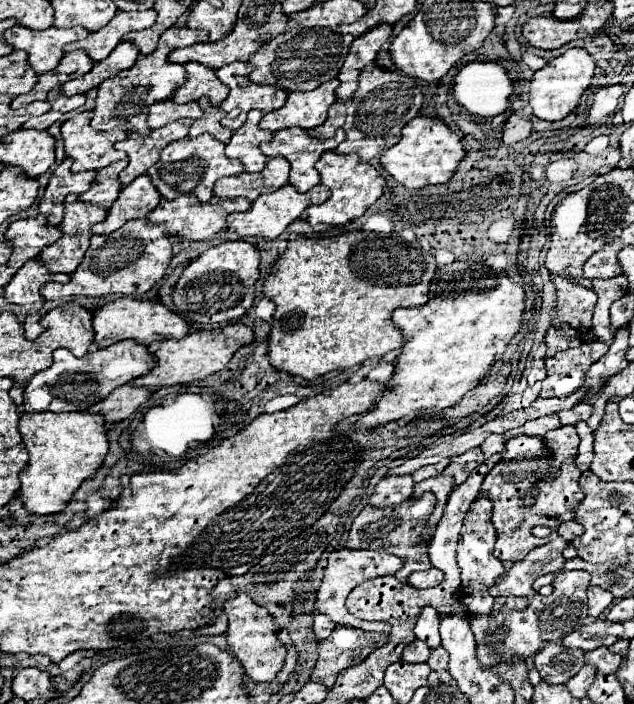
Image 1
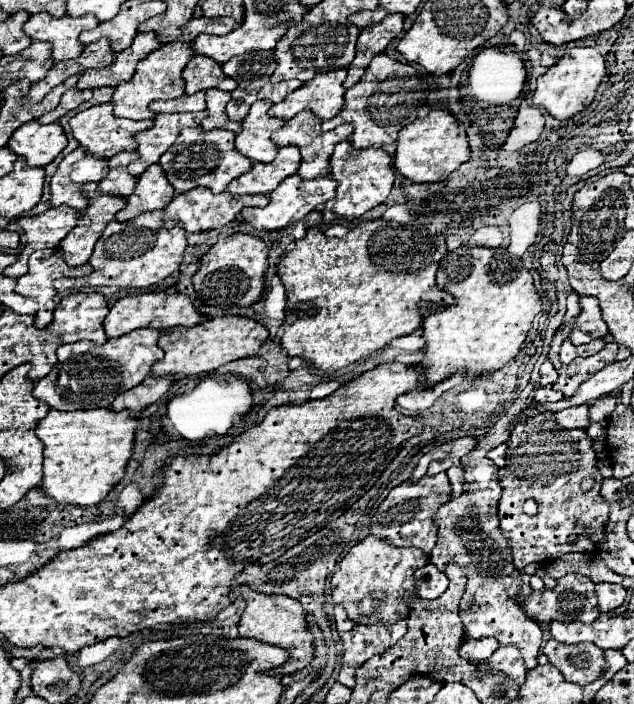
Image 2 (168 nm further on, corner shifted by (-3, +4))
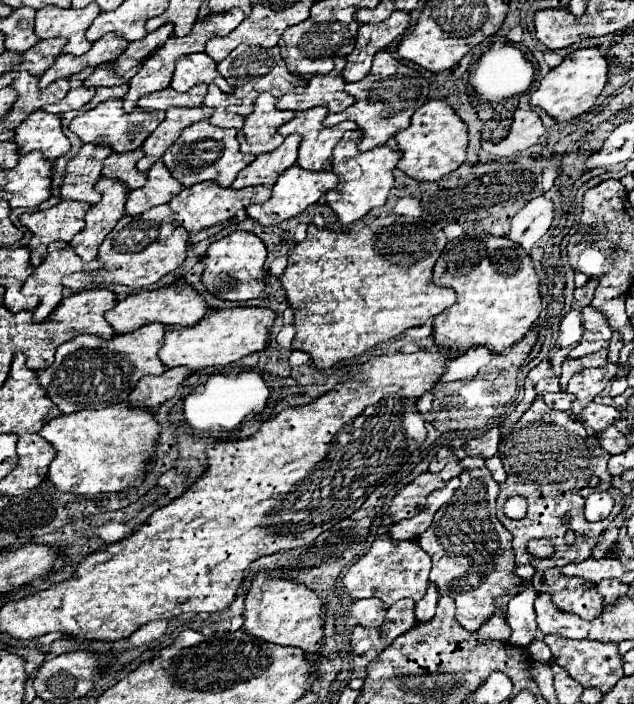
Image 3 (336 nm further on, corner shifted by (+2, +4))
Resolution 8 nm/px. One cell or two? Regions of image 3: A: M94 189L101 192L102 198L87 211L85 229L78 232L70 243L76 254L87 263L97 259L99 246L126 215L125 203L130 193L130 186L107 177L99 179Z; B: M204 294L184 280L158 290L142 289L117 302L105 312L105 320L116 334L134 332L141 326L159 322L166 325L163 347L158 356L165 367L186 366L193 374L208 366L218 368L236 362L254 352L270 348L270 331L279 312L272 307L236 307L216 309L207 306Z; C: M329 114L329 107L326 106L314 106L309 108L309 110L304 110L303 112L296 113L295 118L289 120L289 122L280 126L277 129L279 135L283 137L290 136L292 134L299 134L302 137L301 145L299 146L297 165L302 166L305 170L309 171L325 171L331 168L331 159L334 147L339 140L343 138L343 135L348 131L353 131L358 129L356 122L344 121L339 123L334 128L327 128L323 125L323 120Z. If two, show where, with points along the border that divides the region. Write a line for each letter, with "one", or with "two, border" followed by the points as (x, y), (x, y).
A: one
B: two, border (209, 308), (206, 314), (193, 325), (166, 325)
C: one

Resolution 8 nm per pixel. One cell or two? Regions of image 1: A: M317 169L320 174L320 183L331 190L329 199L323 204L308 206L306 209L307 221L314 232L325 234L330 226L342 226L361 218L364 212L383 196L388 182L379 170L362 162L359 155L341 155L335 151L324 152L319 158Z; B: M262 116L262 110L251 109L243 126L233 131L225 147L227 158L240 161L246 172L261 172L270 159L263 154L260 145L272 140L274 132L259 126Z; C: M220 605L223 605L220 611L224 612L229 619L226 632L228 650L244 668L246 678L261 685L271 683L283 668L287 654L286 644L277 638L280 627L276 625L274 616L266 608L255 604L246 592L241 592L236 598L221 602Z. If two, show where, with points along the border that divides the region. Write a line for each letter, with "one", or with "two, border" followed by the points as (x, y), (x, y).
A: one
B: one
C: one

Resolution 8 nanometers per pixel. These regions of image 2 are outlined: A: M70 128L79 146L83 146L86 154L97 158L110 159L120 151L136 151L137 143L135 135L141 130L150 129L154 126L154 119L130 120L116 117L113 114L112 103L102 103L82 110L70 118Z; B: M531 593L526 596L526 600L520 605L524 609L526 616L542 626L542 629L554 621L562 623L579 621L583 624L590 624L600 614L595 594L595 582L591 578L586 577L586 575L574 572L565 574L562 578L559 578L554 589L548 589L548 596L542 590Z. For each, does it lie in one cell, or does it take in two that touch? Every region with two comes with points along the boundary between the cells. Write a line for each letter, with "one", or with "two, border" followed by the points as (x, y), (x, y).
A: one
B: one

